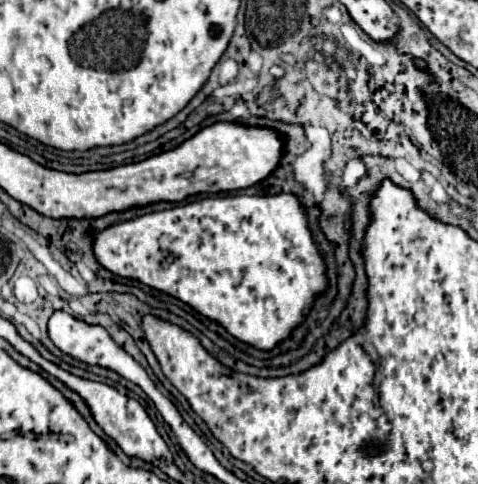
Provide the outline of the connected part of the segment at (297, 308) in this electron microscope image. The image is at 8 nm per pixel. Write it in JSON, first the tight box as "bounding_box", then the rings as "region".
{"bounding_box":[95,194,327,350],"region":[[[293,194],[209,195],[199,202],[145,214],[95,234],[95,256],[113,274],[135,278],[183,300],[203,316],[225,326],[237,340],[259,350],[271,350],[287,338],[303,322],[315,294],[327,286],[323,260],[311,240],[305,212]]]}

